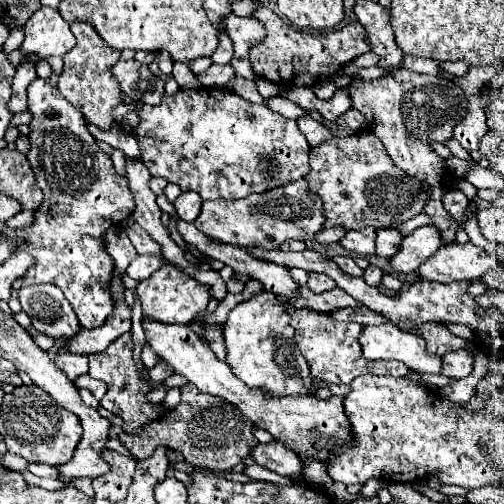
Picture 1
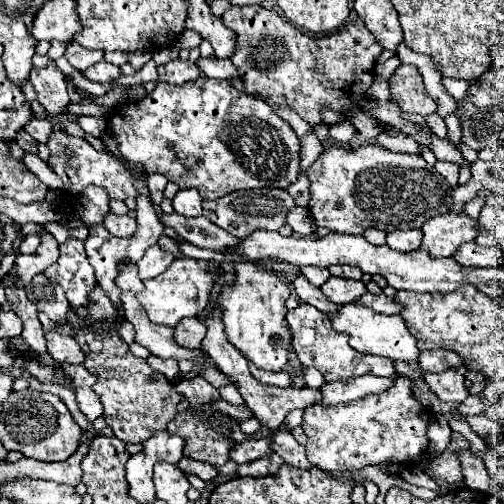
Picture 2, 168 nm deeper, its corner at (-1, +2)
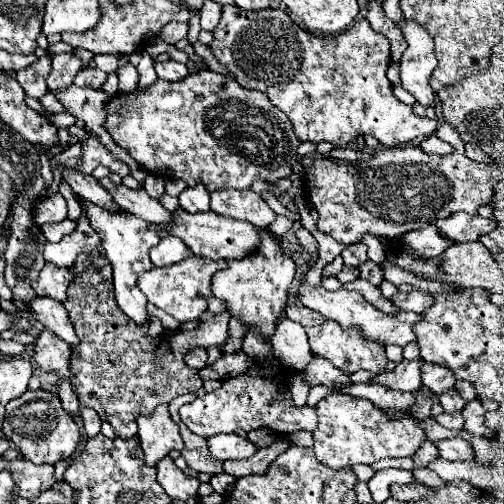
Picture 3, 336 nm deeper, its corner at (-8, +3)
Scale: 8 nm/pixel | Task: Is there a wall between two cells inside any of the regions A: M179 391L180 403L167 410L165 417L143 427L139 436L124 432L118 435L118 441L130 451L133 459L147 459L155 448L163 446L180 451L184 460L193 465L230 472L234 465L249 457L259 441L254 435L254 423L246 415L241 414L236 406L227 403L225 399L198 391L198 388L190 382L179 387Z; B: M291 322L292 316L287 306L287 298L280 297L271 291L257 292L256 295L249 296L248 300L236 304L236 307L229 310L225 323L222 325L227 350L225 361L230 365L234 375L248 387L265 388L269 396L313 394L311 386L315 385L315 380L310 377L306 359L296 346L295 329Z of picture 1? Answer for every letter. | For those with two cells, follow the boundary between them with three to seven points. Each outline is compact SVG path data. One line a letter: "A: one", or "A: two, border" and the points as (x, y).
A: one
B: one

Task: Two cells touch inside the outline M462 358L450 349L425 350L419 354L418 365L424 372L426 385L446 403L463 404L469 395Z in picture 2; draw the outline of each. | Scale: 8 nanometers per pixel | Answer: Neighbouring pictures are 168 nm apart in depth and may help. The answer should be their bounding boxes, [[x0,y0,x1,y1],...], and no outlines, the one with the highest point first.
[[418,349,462,372],[424,366,469,404]]

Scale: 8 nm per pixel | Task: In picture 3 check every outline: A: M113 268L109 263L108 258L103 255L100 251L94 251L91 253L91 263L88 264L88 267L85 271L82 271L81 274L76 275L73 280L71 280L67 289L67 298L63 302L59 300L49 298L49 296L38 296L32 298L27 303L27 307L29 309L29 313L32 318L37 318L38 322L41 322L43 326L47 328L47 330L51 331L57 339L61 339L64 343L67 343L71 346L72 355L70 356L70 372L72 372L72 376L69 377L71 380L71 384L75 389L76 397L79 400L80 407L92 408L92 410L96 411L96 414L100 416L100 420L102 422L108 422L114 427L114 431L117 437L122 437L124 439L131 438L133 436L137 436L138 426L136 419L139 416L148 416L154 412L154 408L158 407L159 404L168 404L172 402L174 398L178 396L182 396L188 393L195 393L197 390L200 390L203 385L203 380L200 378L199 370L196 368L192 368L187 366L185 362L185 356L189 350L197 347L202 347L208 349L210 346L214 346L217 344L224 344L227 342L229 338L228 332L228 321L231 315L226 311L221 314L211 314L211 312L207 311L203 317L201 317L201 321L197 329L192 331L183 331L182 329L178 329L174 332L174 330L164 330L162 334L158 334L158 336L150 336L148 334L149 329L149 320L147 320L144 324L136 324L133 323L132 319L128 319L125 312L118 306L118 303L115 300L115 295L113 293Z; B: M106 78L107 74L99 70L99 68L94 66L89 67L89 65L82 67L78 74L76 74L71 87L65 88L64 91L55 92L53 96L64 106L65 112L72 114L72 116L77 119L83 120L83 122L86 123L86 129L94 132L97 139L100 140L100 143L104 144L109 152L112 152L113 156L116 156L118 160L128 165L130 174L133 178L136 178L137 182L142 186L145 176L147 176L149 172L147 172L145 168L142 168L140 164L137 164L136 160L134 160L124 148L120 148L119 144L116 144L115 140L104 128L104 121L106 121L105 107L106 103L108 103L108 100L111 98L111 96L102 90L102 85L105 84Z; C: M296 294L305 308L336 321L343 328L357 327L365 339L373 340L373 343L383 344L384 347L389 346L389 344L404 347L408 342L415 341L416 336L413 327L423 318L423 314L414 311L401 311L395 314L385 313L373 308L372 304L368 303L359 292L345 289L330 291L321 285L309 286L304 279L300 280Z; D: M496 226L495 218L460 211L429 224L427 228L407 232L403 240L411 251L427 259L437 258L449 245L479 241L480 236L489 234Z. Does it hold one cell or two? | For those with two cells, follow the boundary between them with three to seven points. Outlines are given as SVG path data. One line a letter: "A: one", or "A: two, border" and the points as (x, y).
A: two, border (64, 303), (63, 305), (78, 339), (71, 347)
B: two, border (73, 82), (75, 85), (101, 89)
C: one
D: two, border (435, 223), (437, 230), (452, 243)

